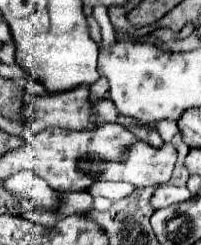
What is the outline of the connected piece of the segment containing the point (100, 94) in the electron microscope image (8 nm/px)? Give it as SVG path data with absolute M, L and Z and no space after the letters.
M100 78L98 82L94 82L92 86L90 86L90 94L94 96L94 98L108 98L108 90L110 90L110 86L108 86L108 82L106 82L106 78Z

